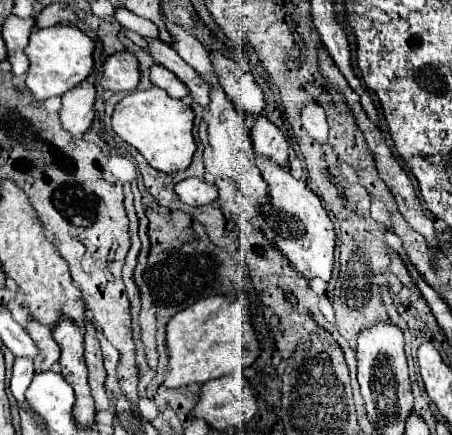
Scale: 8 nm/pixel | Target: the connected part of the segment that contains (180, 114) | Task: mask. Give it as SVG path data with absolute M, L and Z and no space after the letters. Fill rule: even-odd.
M158 64L152 66L150 80L158 88L154 86L150 90L130 92L116 104L116 110L112 114L112 128L124 142L134 146L148 160L148 164L152 168L156 168L160 172L186 170L196 152L196 140L192 136L194 112L182 100L190 94L190 90L170 70L166 70L164 66L158 66ZM164 90L174 98L170 98Z

